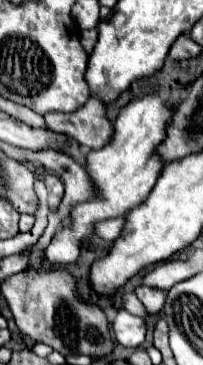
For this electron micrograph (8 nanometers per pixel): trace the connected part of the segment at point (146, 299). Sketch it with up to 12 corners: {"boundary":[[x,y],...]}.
{"boundary":[[149,286],[135,288],[149,314],[163,310],[167,292]]}

